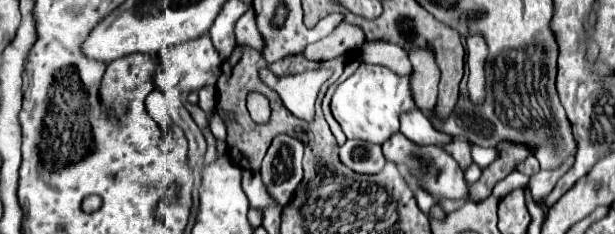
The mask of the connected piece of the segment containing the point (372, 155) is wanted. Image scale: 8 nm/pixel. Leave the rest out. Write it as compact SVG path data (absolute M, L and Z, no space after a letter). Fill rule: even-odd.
M357 59L347 63L343 74L327 90L322 101L322 111L328 125L330 125L330 129L332 129L332 133L334 133L334 137L336 137L336 141L338 141L338 145L342 145L340 147L340 161L356 173L374 175L374 173L380 173L382 167L386 165L386 159L382 155L380 145L372 145L372 143L366 143L366 141L346 141L346 135L342 133L338 121L332 117L330 109L330 102L337 86L353 75L359 65L360 62Z

